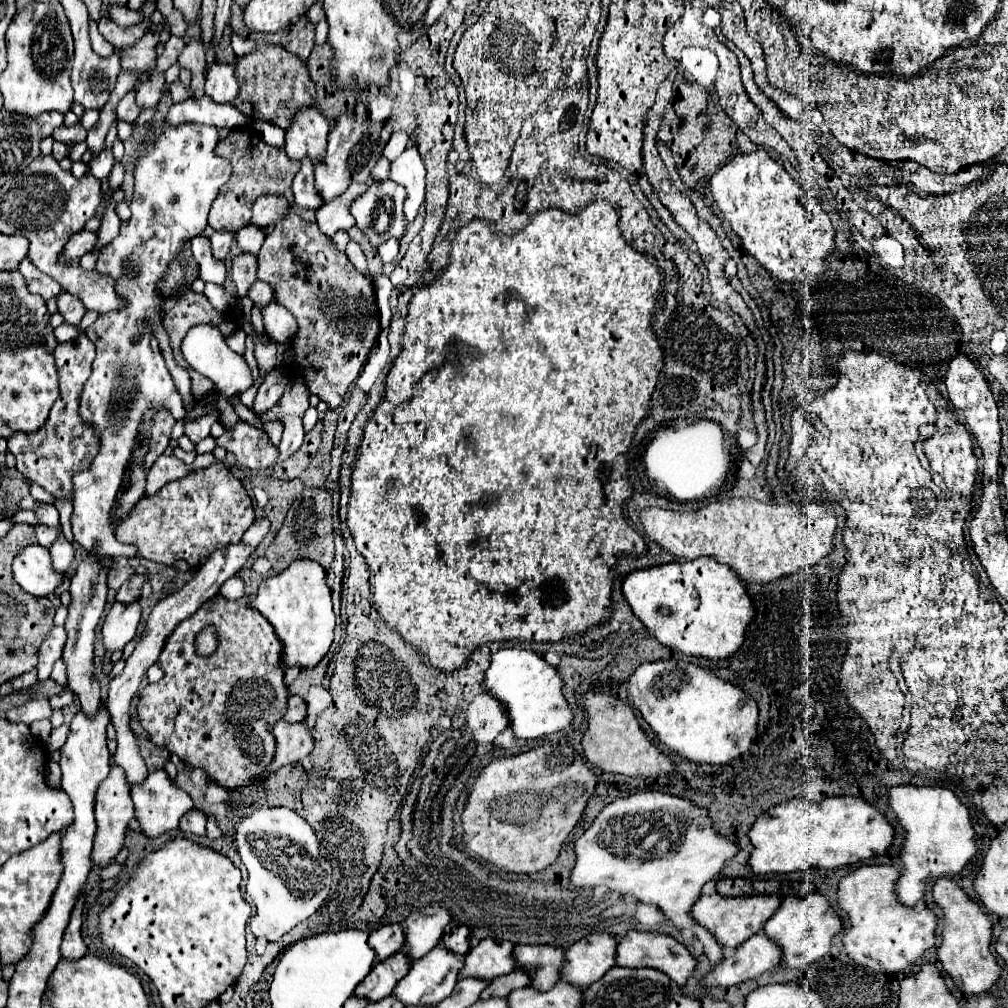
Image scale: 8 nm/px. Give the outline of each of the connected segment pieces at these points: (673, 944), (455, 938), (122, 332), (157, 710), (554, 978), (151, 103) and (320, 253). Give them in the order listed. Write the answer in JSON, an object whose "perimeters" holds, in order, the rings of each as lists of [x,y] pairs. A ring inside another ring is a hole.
{"perimeters":[[[[630,930],[624,940],[618,944],[618,954],[616,954],[616,964],[626,966],[626,968],[654,968],[670,976],[678,986],[686,986],[690,974],[696,970],[696,958],[688,952],[684,944],[674,940],[668,934],[658,934],[658,932],[640,932],[640,930]]],[[[454,926],[450,932],[444,934],[442,938],[444,946],[460,956],[464,956],[470,950],[470,928],[468,926]]],[[[162,120],[152,124],[150,130],[152,132],[146,136],[146,142],[136,150],[136,186],[130,202],[132,218],[130,222],[122,224],[118,238],[102,250],[94,268],[116,280],[116,288],[120,296],[128,300],[128,306],[120,312],[100,314],[98,320],[86,328],[86,336],[96,346],[96,360],[92,364],[92,376],[82,392],[80,416],[98,426],[104,432],[104,440],[100,442],[100,452],[92,466],[72,478],[74,540],[86,552],[104,548],[102,552],[106,552],[106,556],[124,558],[138,556],[138,550],[134,546],[120,544],[114,538],[108,512],[112,512],[114,500],[122,486],[122,476],[138,436],[142,416],[148,408],[160,408],[160,404],[170,408],[176,420],[186,416],[180,394],[172,384],[172,376],[168,376],[166,362],[160,356],[152,334],[152,324],[160,322],[162,318],[162,296],[156,284],[166,272],[168,262],[182,248],[184,240],[204,232],[208,224],[208,210],[218,196],[220,186],[226,184],[232,174],[230,162],[214,154],[218,144],[216,128],[204,124],[170,126]],[[128,266],[134,268],[134,272],[128,272]]],[[[218,594],[202,604],[200,610],[188,620],[180,622],[180,628],[172,632],[158,660],[158,666],[164,670],[164,678],[156,684],[148,684],[142,690],[138,702],[138,718],[150,740],[178,756],[186,766],[202,768],[210,782],[226,788],[228,792],[234,792],[230,794],[234,812],[244,806],[258,804],[266,792],[264,780],[258,776],[268,770],[268,764],[274,758],[276,738],[272,728],[278,720],[282,720],[288,702],[288,688],[284,684],[284,668],[280,666],[280,660],[282,644],[278,642],[278,636],[266,618],[258,610],[250,608],[248,596],[226,600]],[[208,624],[216,626],[220,634],[220,646],[212,656],[200,658],[194,652],[194,638]]],[[[550,944],[516,946],[514,958],[520,968],[530,972],[532,986],[538,990],[548,990],[560,980],[560,972],[566,960],[564,948]]],[[[154,70],[150,72],[148,80],[136,88],[136,102],[140,104],[140,108],[156,108],[162,90],[164,90],[164,74]]],[[[290,208],[288,216],[280,220],[274,226],[274,230],[266,236],[256,258],[258,258],[258,278],[272,284],[278,302],[286,306],[298,320],[298,332],[290,344],[294,360],[288,366],[288,374],[304,378],[308,392],[316,394],[322,402],[326,402],[330,410],[338,408],[344,402],[344,394],[348,392],[350,384],[358,378],[362,366],[366,364],[370,350],[378,340],[378,334],[382,332],[380,312],[376,306],[372,282],[368,282],[368,278],[362,272],[358,272],[350,264],[350,260],[348,264],[338,264],[338,252],[332,240],[318,230],[318,224],[302,220],[294,208]]]]}

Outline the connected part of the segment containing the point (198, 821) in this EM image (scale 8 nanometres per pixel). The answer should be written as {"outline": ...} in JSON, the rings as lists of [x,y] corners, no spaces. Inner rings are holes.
{"outline":[[[200,810],[188,812],[188,816],[180,820],[180,830],[190,832],[194,836],[206,836],[206,816]]]}

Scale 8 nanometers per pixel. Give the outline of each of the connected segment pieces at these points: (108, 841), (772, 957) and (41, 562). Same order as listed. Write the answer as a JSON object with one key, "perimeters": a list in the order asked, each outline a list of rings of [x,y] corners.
{"perimeters":[[[[114,768],[108,774],[108,778],[104,780],[104,784],[100,784],[98,788],[98,796],[96,796],[96,822],[98,822],[98,832],[94,838],[94,848],[92,848],[92,864],[98,868],[106,868],[108,864],[112,864],[112,860],[116,858],[116,854],[122,850],[124,846],[124,836],[126,836],[126,828],[130,824],[130,820],[134,818],[134,804],[130,798],[130,790],[128,784],[124,780],[124,774],[120,768]]],[[[758,932],[740,948],[736,948],[734,956],[728,956],[720,964],[716,964],[716,968],[702,982],[706,988],[728,988],[744,980],[758,978],[764,972],[776,968],[782,962],[780,956],[780,946],[774,940],[770,940],[764,932]]],[[[38,544],[24,548],[14,560],[16,582],[32,596],[46,598],[64,582],[64,574],[52,568],[52,556]]]]}

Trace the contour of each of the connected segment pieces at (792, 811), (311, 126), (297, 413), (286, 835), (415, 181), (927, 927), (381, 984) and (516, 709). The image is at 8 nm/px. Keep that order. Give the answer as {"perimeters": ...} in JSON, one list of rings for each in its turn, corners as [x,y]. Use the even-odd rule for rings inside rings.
{"perimeters":[[[[832,796],[824,798],[820,804],[794,798],[762,814],[748,836],[754,844],[748,864],[756,876],[762,876],[798,872],[810,866],[834,870],[868,862],[888,854],[894,840],[894,828],[884,814],[860,796]]],[[[304,108],[304,112],[296,114],[292,128],[286,132],[286,154],[290,160],[300,162],[302,158],[310,158],[314,164],[324,160],[326,152],[326,136],[330,132],[330,120],[318,112],[318,108]]],[[[290,380],[280,402],[270,412],[258,416],[265,422],[276,420],[276,416],[282,416],[282,420],[284,420],[284,434],[282,434],[282,442],[278,446],[278,450],[280,450],[278,464],[282,464],[286,458],[290,458],[304,440],[302,416],[310,406],[308,398],[310,396],[308,396],[308,392],[304,392],[304,384],[300,384],[300,380]]],[[[258,808],[238,824],[236,850],[248,870],[246,894],[256,906],[250,930],[256,938],[278,942],[294,926],[318,912],[332,888],[332,866],[320,854],[312,826],[290,808]]],[[[406,148],[396,160],[390,162],[388,178],[402,184],[408,192],[404,200],[404,214],[408,222],[416,218],[418,208],[424,202],[424,176],[426,168],[422,164],[418,148]]],[[[866,864],[844,876],[838,884],[840,906],[850,920],[850,928],[844,934],[844,948],[860,966],[884,972],[900,972],[936,944],[936,914],[928,908],[904,906],[896,896],[898,878],[898,866]]],[[[396,952],[390,958],[378,962],[372,966],[372,972],[368,974],[368,980],[356,988],[356,996],[366,998],[370,1002],[382,1000],[384,996],[390,996],[392,990],[396,988],[398,980],[408,974],[412,960],[404,952]]],[[[516,646],[498,650],[486,670],[484,686],[506,704],[506,710],[510,712],[510,726],[518,738],[540,738],[554,734],[568,728],[574,720],[574,712],[562,692],[564,684],[558,670],[532,648]]]]}

